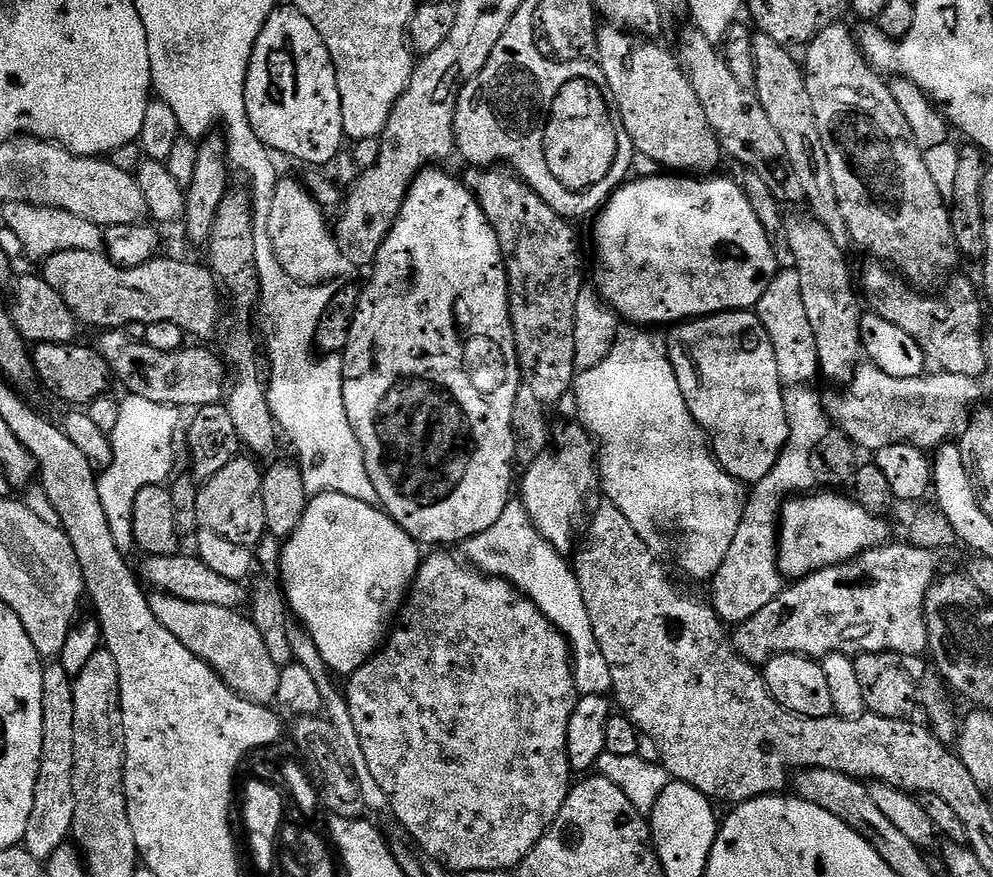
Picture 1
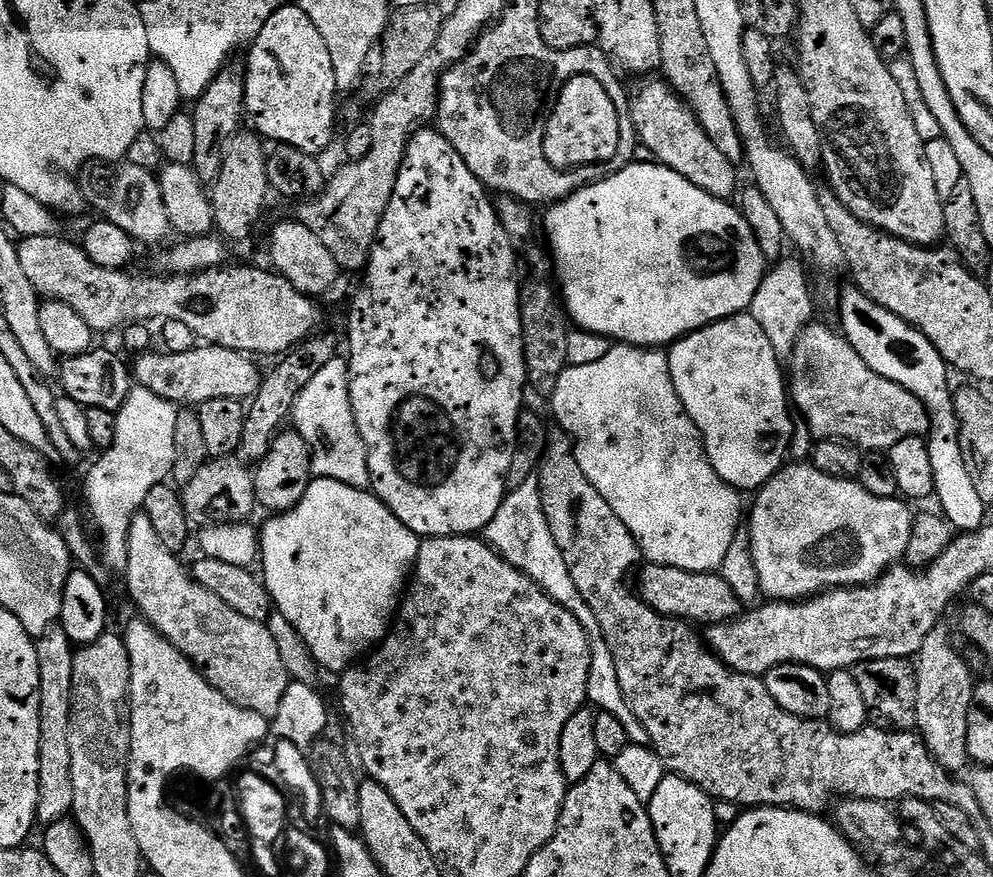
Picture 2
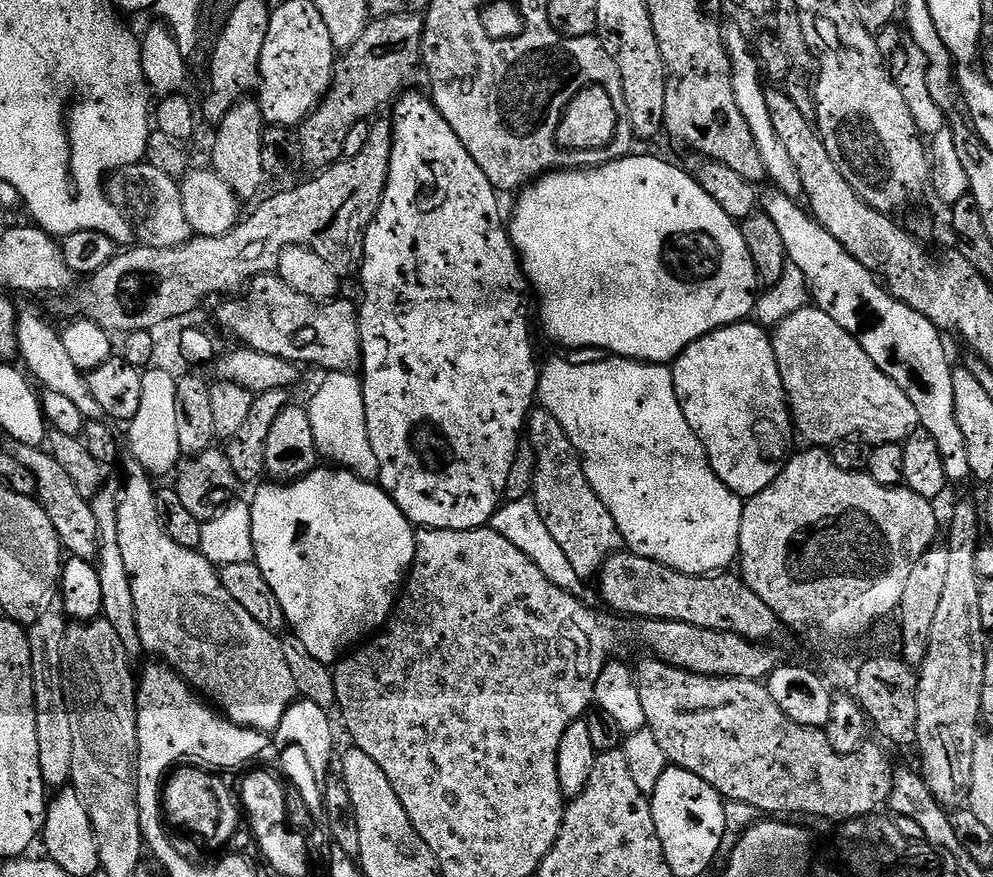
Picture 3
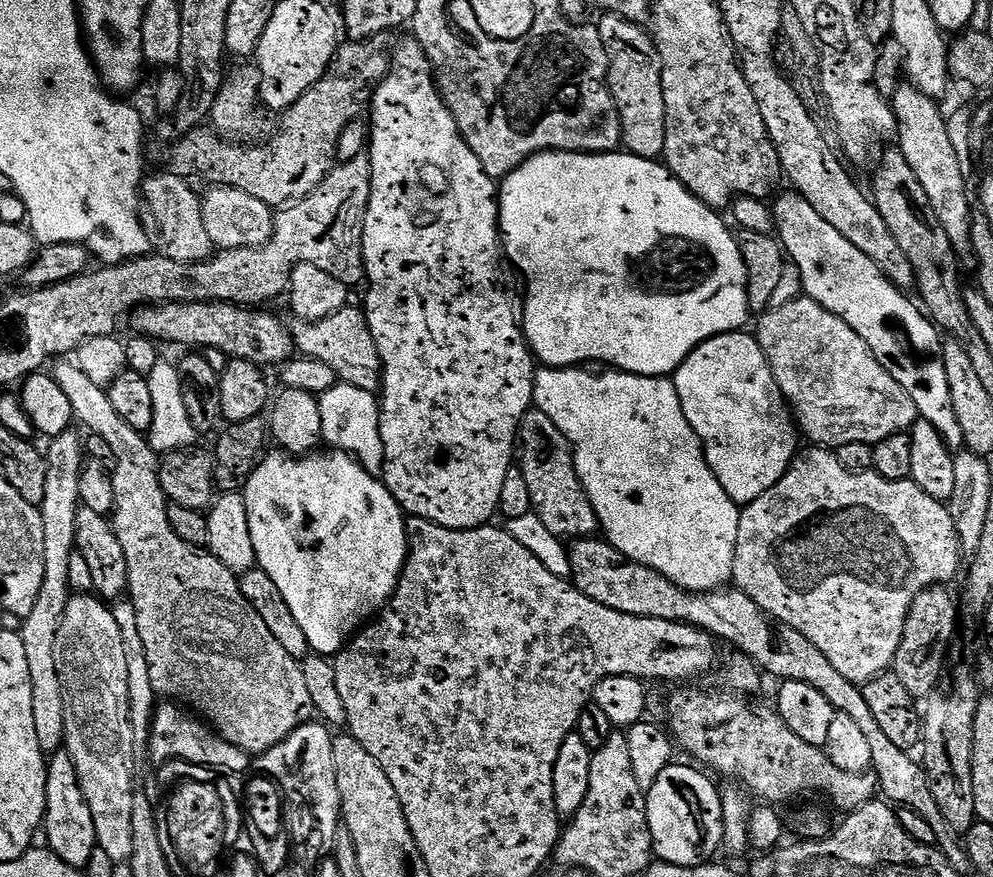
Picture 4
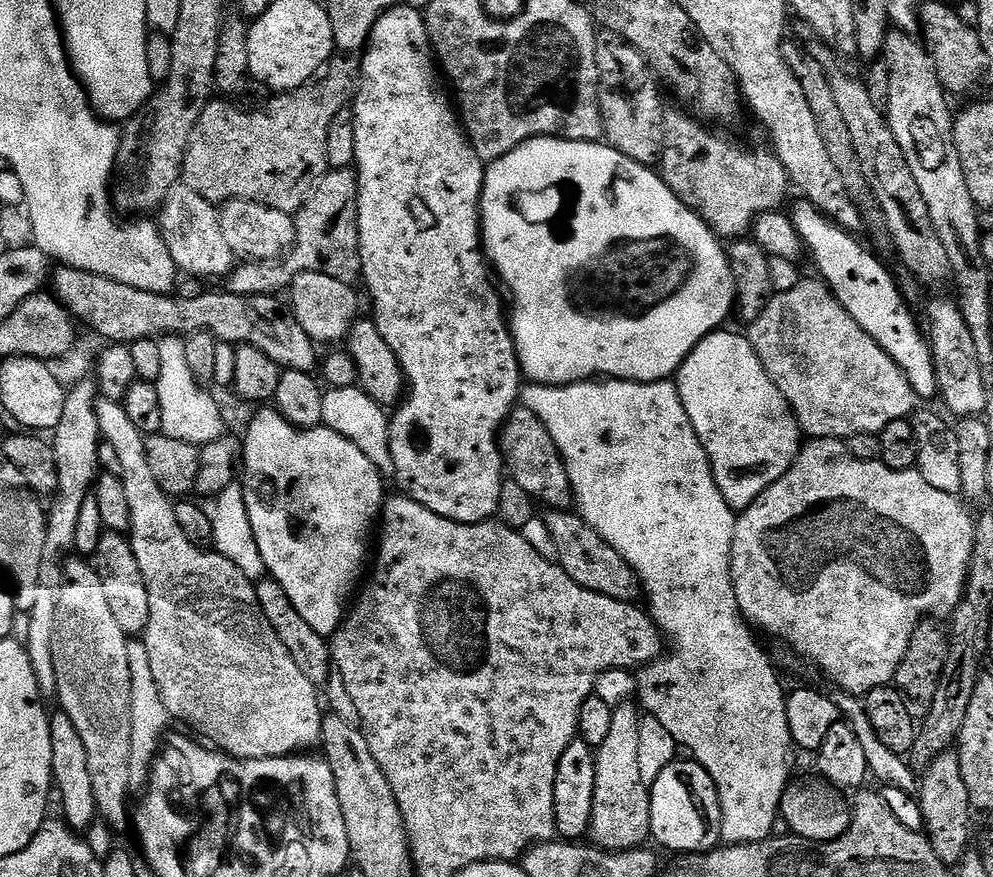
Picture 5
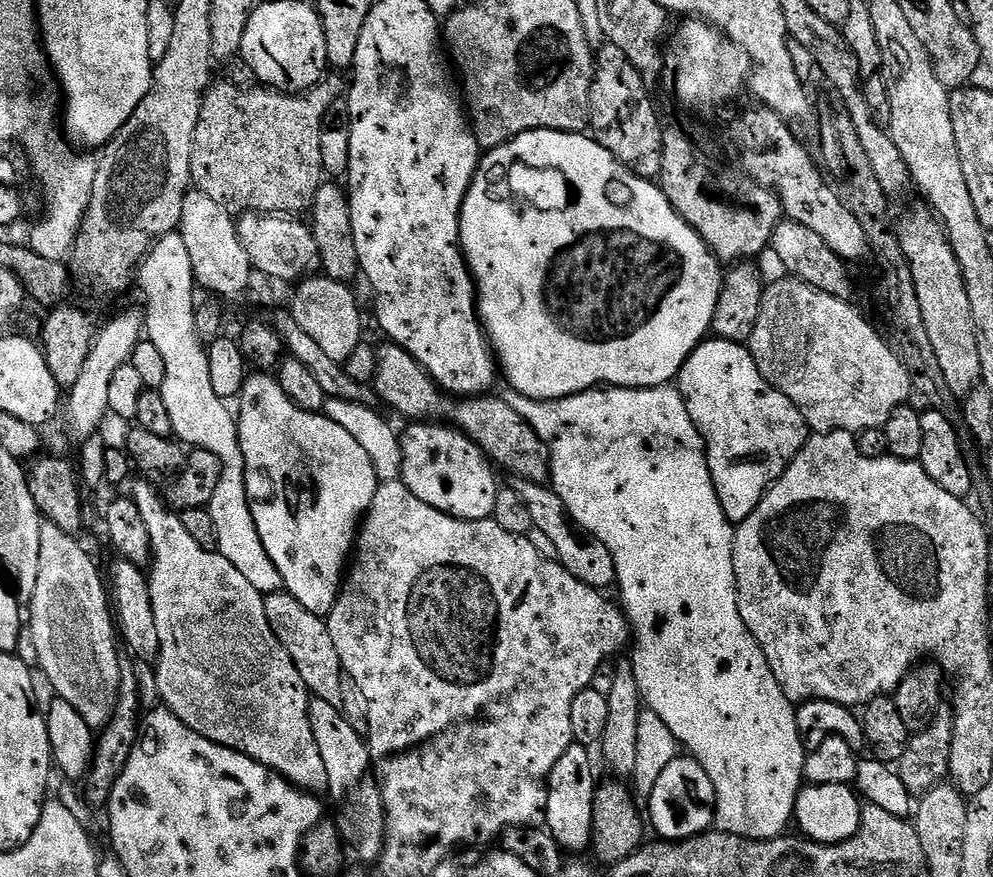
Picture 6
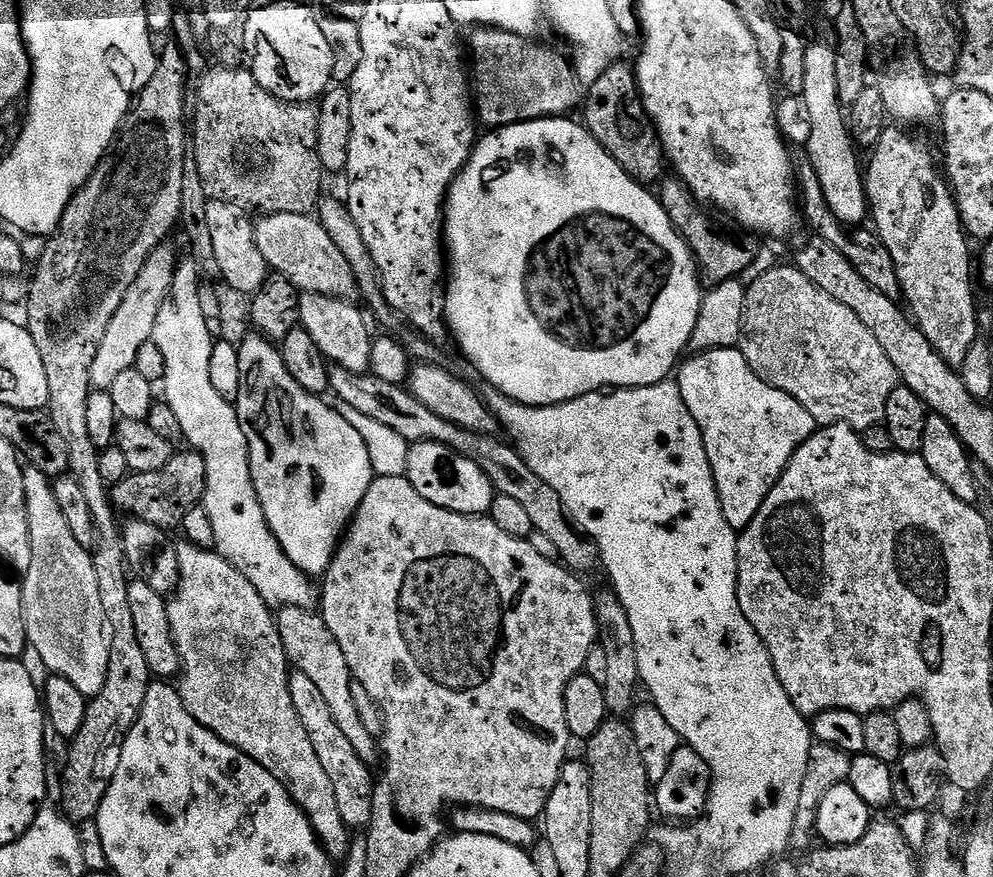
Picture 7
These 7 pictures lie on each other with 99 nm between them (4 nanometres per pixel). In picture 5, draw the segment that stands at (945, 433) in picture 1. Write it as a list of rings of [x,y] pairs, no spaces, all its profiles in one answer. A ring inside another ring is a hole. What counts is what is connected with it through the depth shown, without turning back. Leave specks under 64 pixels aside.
[[[804,278],[790,290],[775,293],[746,335],[766,374],[770,374],[774,386],[782,390],[786,402],[792,407],[805,437],[847,441],[854,434],[874,436],[890,426],[890,422],[909,419],[917,411],[917,394],[898,362],[894,362],[894,358],[890,358],[890,354],[886,354],[886,350],[882,350],[882,346],[878,346],[878,342],[874,342],[854,318],[850,318],[850,314],[846,314],[844,307],[819,279]]]

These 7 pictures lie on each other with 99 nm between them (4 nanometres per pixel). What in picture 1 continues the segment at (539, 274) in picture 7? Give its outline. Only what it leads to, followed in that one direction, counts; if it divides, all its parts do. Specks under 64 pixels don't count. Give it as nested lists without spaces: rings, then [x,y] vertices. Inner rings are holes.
[[[660,174],[664,176],[644,176],[641,180],[635,180],[635,178],[629,179],[627,182],[621,184],[616,189],[611,197],[602,208],[600,208],[598,215],[595,217],[596,220],[596,260],[600,265],[596,268],[596,288],[595,291],[598,293],[600,300],[604,304],[608,305],[613,312],[619,317],[621,321],[627,322],[632,326],[660,326],[656,324],[668,324],[667,326],[675,326],[681,322],[687,322],[695,320],[701,316],[715,316],[717,312],[739,312],[741,310],[752,310],[755,309],[756,304],[762,298],[762,294],[766,294],[766,290],[770,286],[770,282],[776,276],[778,271],[778,265],[776,265],[776,252],[772,249],[773,237],[763,228],[762,222],[758,220],[758,216],[754,212],[754,208],[747,200],[747,196],[744,193],[741,185],[734,179],[732,180],[712,180],[716,178],[681,178],[676,174]]]

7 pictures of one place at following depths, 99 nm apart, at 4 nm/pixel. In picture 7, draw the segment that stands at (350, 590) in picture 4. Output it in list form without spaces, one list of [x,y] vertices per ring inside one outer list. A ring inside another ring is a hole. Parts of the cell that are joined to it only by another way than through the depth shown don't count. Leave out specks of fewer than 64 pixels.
[[[250,334],[239,346],[238,361],[241,388],[234,407],[242,434],[246,434],[248,469],[258,502],[262,502],[266,522],[290,562],[309,578],[323,577],[374,479],[366,442],[362,442],[362,434],[338,414],[335,406],[327,404],[327,399],[302,390],[302,386],[290,378],[290,370],[286,370],[286,362],[273,341],[259,334]]]

